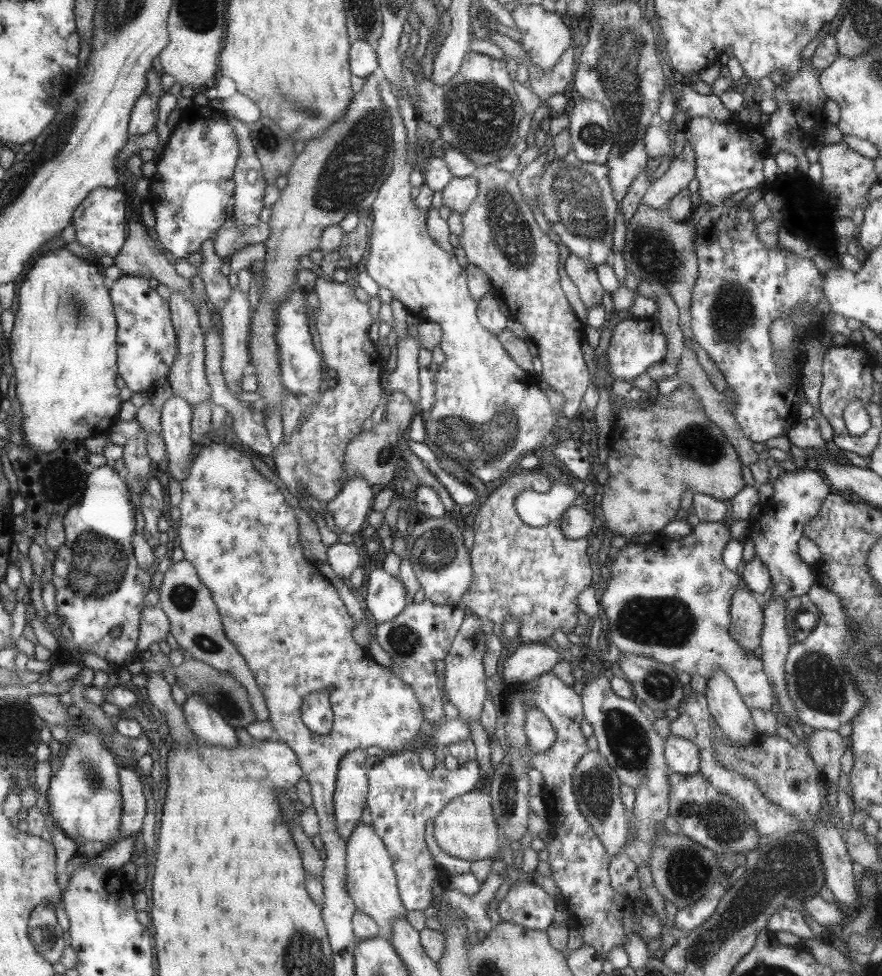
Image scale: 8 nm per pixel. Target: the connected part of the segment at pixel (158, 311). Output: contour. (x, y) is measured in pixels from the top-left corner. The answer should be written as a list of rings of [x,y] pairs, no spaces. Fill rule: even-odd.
[[[123,275],[122,278],[120,278],[118,281],[116,281],[114,283],[114,285],[112,286],[112,297],[113,297],[113,302],[115,303],[116,309],[117,309],[117,318],[119,320],[119,324],[120,324],[120,332],[119,332],[119,336],[120,336],[120,343],[119,343],[119,373],[121,374],[122,379],[124,379],[126,381],[126,386],[128,388],[130,388],[130,390],[132,390],[132,392],[140,392],[140,391],[144,391],[146,390],[146,392],[153,392],[156,388],[156,382],[158,382],[158,380],[160,380],[160,376],[162,376],[162,378],[164,378],[164,376],[166,376],[166,374],[168,374],[168,368],[171,368],[171,372],[172,372],[172,367],[174,362],[177,362],[177,358],[178,358],[178,354],[179,354],[179,337],[177,334],[177,330],[175,328],[172,328],[172,323],[170,322],[170,308],[168,308],[168,304],[166,304],[166,302],[164,302],[164,300],[162,300],[162,298],[160,298],[160,296],[158,296],[158,294],[156,294],[156,290],[154,290],[154,288],[150,288],[150,286],[148,286],[148,279],[146,278],[136,278],[136,276],[127,276],[127,275]]]

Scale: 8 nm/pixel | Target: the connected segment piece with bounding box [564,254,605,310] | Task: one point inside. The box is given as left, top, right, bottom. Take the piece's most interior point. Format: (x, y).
(582, 273)

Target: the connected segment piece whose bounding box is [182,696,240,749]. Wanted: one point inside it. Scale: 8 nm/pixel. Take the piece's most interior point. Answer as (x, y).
(207, 725)

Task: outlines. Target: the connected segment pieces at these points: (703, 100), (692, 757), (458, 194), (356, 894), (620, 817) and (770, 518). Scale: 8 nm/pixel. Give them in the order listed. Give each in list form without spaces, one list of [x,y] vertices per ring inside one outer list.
[[[687,83],[682,88],[680,96],[676,98],[676,108],[678,111],[686,112],[690,118],[708,116],[708,118],[716,118],[716,120],[733,120],[732,113],[724,107],[722,99],[718,95],[700,94]]]
[[[672,734],[667,737],[666,757],[674,773],[692,775],[699,772],[701,757],[698,748],[684,738]]]
[[[474,175],[454,177],[442,190],[443,205],[450,208],[451,212],[456,211],[463,215],[472,205],[472,201],[478,198],[478,183]]]
[[[361,821],[354,828],[347,842],[348,890],[353,897],[357,910],[369,914],[380,928],[381,935],[387,940],[392,938],[394,919],[406,917],[409,911],[401,899],[397,885],[397,872],[393,867],[392,858],[385,846],[385,841],[378,836],[374,827]]]
[[[589,751],[577,764],[573,775],[573,792],[580,802],[581,812],[589,823],[593,825],[594,832],[600,837],[610,856],[618,855],[627,844],[628,810],[620,798],[622,783],[608,762],[597,752]]]
[[[804,467],[796,471],[785,471],[774,481],[773,494],[763,504],[763,512],[758,520],[752,520],[748,538],[752,538],[755,556],[760,557],[768,567],[770,580],[773,583],[772,598],[784,597],[788,600],[807,594],[814,584],[814,576],[808,564],[798,556],[798,540],[806,524],[818,515],[826,498],[834,492],[824,483],[824,478],[814,470]]]

